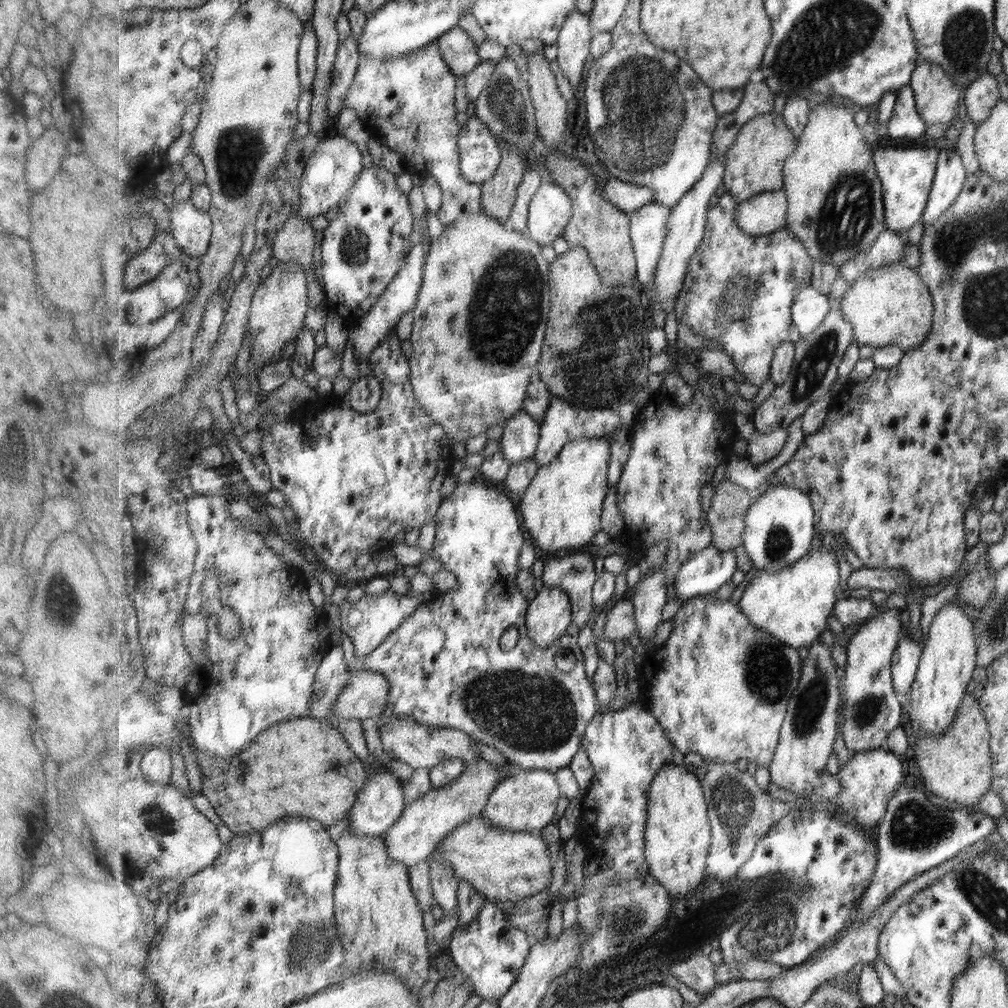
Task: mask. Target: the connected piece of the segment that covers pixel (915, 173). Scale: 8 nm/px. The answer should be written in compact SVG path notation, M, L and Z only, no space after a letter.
M876 147L874 161L879 178L882 180L883 201L885 202L886 226L896 233L906 234L911 226L921 222L925 206L938 168L940 151L937 148L896 148Z

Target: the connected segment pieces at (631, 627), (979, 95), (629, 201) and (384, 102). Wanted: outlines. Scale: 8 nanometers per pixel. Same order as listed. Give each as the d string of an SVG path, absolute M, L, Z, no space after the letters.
M621 598L615 603L605 617L605 639L627 640L638 630L636 608L631 600Z
M985 71L984 75L964 92L963 97L970 120L980 126L991 116L992 110L1001 100L999 82L995 75Z
M613 177L602 188L602 195L623 212L632 213L648 204L655 203L655 191L647 186L639 186Z
M437 41L420 48L419 51L387 60L383 57L369 57L363 53L344 106L355 110L356 116L366 126L369 136L384 138L386 145L403 157L404 163L408 166L407 172L411 174L418 172L425 177L435 178L442 191L442 204L437 216L444 227L451 226L465 214L484 210L482 208L483 185L467 180L459 168L457 140L459 140L461 124L457 122L457 108L455 108L457 84L456 74L444 60Z

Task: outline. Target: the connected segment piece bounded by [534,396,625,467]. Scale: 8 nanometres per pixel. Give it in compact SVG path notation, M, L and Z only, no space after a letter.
M555 396L551 400L551 406L547 409L545 419L541 422L540 442L534 456L539 467L547 466L555 461L567 443L583 437L589 439L610 438L625 423L623 418L619 416L618 410L587 409L587 407L573 405L573 402L565 401L563 397Z

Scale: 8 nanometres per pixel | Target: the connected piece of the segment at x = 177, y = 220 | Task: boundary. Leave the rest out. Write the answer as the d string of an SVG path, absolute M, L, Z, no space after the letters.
M189 198L181 204L175 202L169 215L171 231L178 247L193 258L206 255L214 231L210 213L199 209Z

